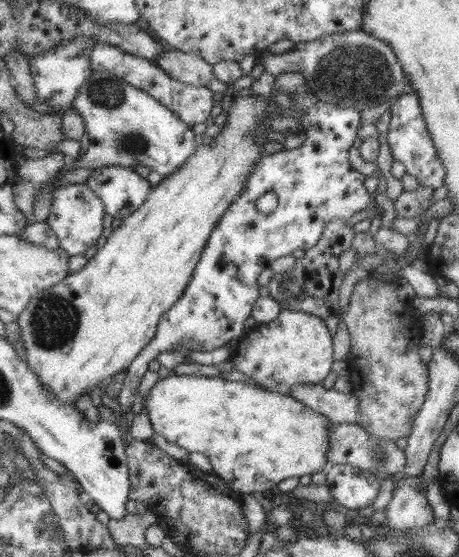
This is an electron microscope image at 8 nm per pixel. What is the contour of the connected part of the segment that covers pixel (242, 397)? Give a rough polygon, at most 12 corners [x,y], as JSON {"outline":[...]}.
{"outline":[[221,376],[156,381],[155,433],[238,494],[325,472],[334,422]]}

